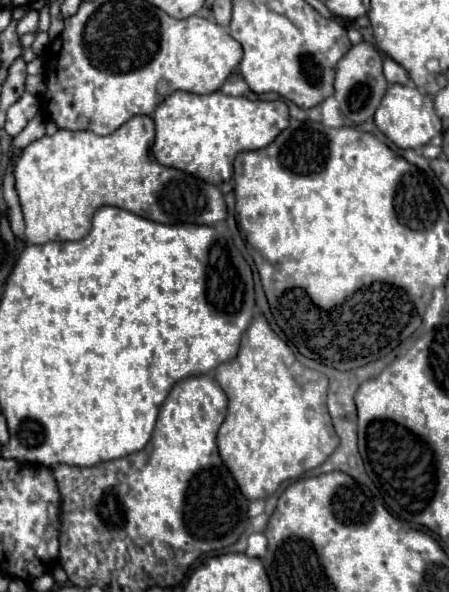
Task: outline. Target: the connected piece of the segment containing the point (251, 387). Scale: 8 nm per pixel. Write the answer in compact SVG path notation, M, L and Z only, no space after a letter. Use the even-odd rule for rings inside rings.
M257 315L243 333L237 357L221 363L215 369L215 379L229 399L227 417L217 433L219 455L231 471L237 487L249 501L267 499L283 481L303 477L307 471L319 467L337 449L339 441L323 401L327 397L327 377L301 365L287 343L271 331L263 315Z

